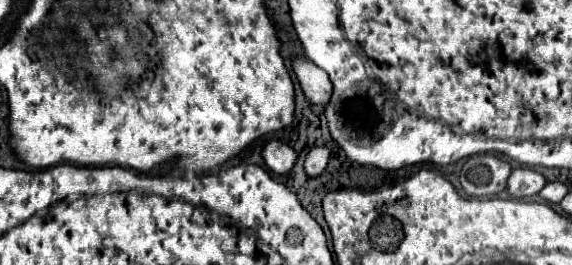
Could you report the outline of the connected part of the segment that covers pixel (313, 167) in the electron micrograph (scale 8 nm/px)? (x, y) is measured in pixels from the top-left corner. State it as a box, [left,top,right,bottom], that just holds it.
[304,146,330,178]

